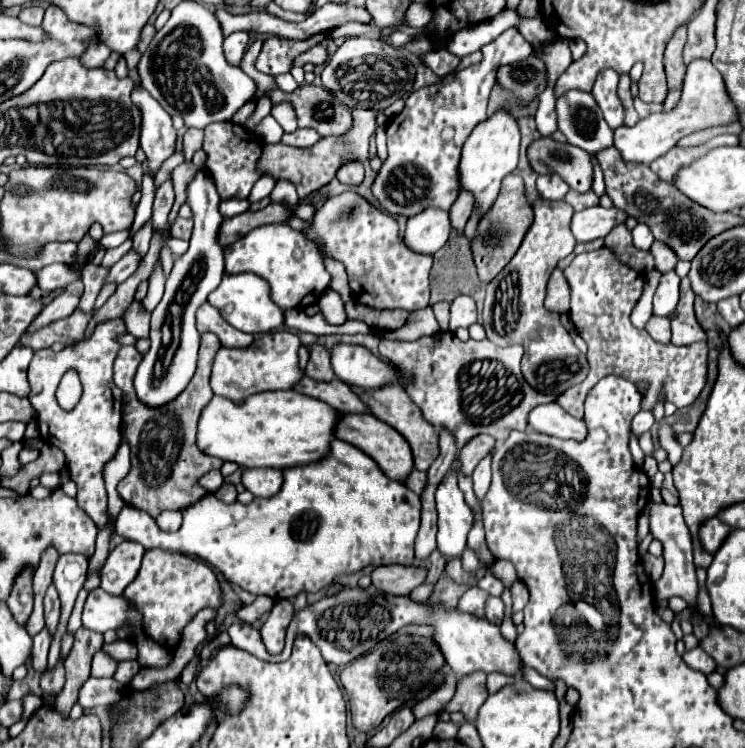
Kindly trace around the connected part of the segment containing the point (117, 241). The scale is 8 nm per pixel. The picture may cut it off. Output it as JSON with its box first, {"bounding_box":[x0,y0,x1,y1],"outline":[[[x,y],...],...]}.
{"bounding_box":[100,226,132,248],"outline":[[[132,226],[128,230],[122,230],[122,232],[104,234],[104,238],[100,240],[100,246],[104,246],[104,248],[116,248],[116,246],[120,246],[122,242],[126,242],[130,238],[130,232],[132,232]]]}

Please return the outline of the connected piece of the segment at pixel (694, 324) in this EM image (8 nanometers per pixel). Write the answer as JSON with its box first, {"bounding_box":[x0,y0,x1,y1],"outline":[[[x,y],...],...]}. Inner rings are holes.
{"bounding_box":[672,278,706,346],"outline":[[[682,278],[680,282],[680,302],[676,312],[676,322],[672,322],[672,344],[688,346],[692,342],[706,340],[706,332],[702,330],[694,314],[694,292],[688,278]]]}

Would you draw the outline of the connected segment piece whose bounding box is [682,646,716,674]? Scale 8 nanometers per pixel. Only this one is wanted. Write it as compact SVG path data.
M700 646L694 648L694 650L686 650L682 658L688 666L692 666L694 670L700 670L704 674L710 674L710 672L716 670L716 662L704 650L700 650Z

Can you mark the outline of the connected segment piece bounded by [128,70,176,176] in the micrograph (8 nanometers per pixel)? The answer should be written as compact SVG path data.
M136 70L130 74L136 80L136 90L132 92L132 102L142 110L142 136L140 148L146 152L148 168L152 176L160 170L162 162L174 154L176 148L176 130L172 126L170 114L140 86Z

